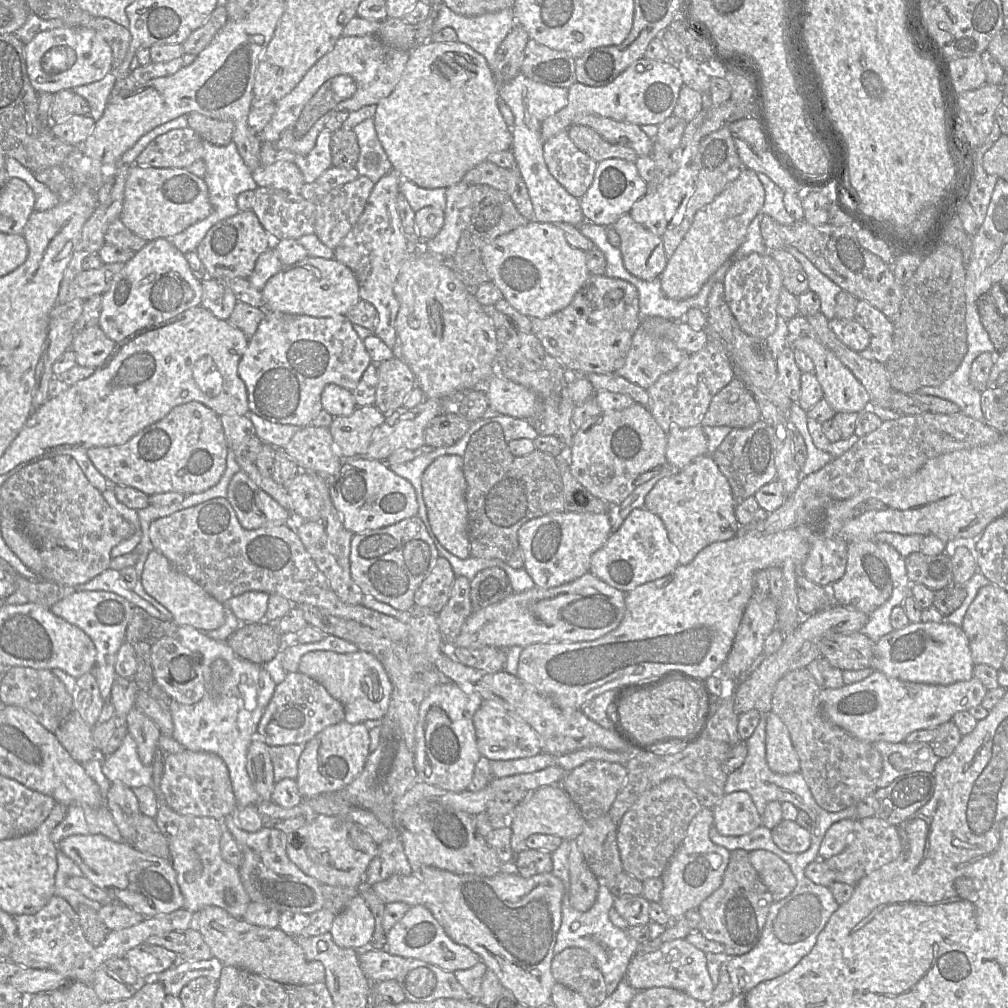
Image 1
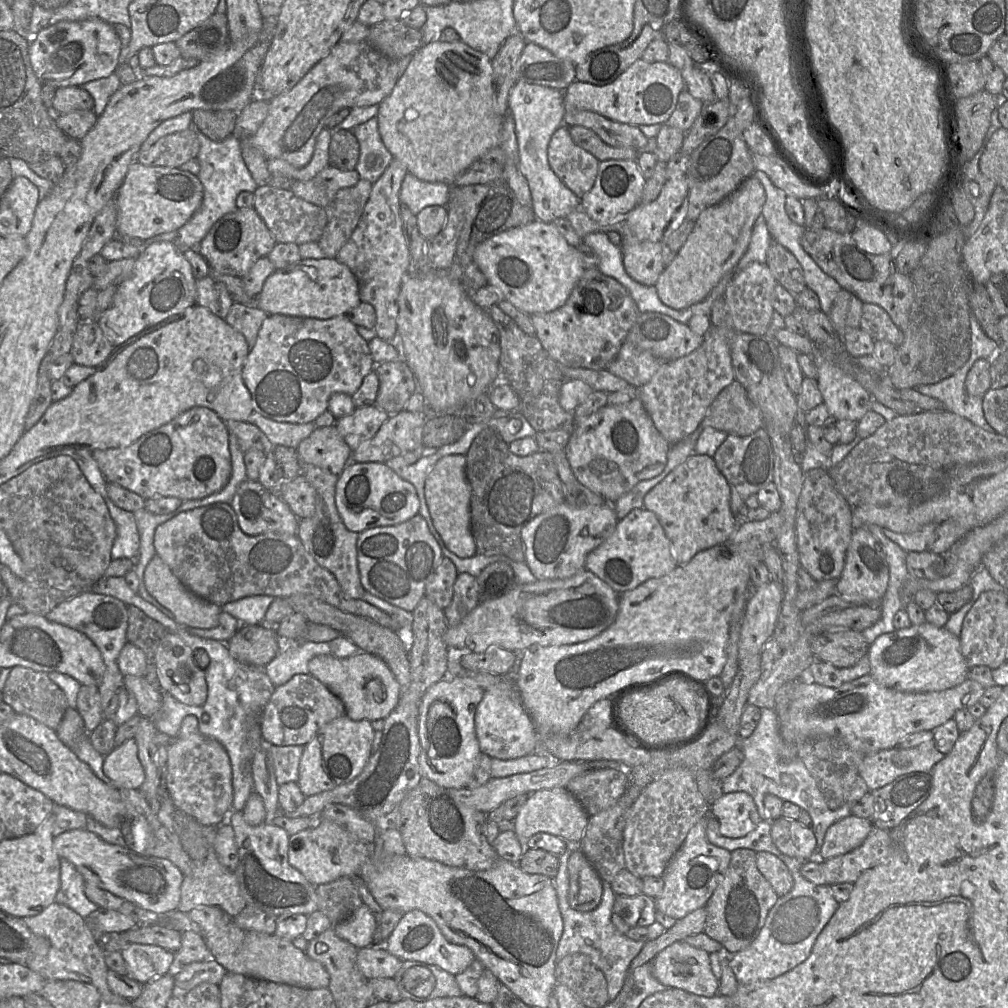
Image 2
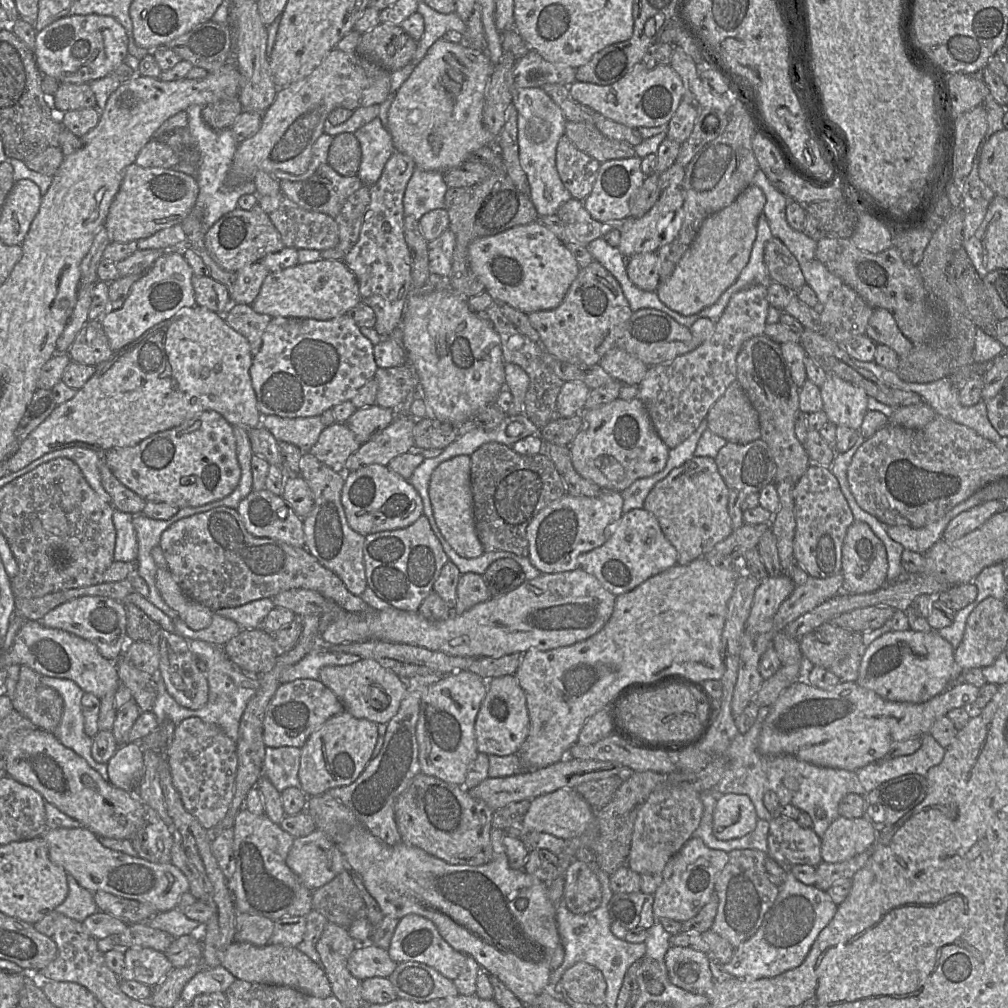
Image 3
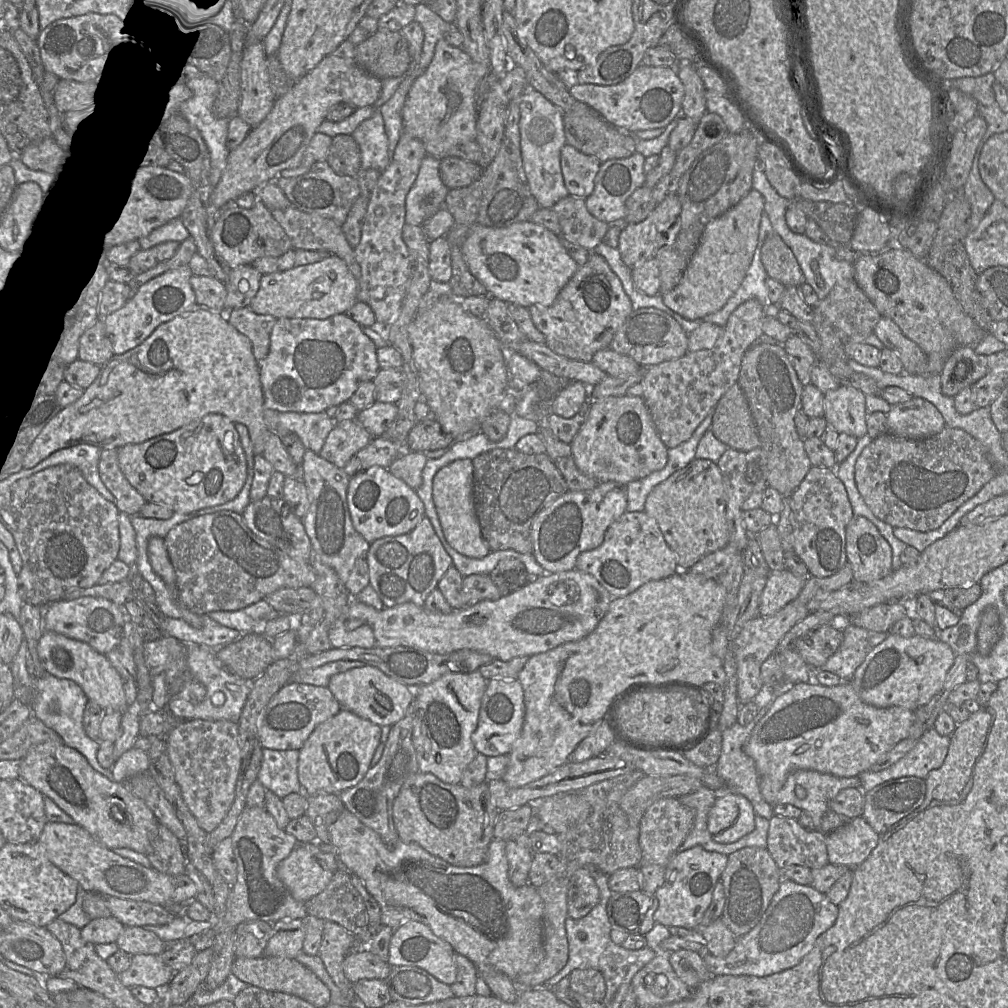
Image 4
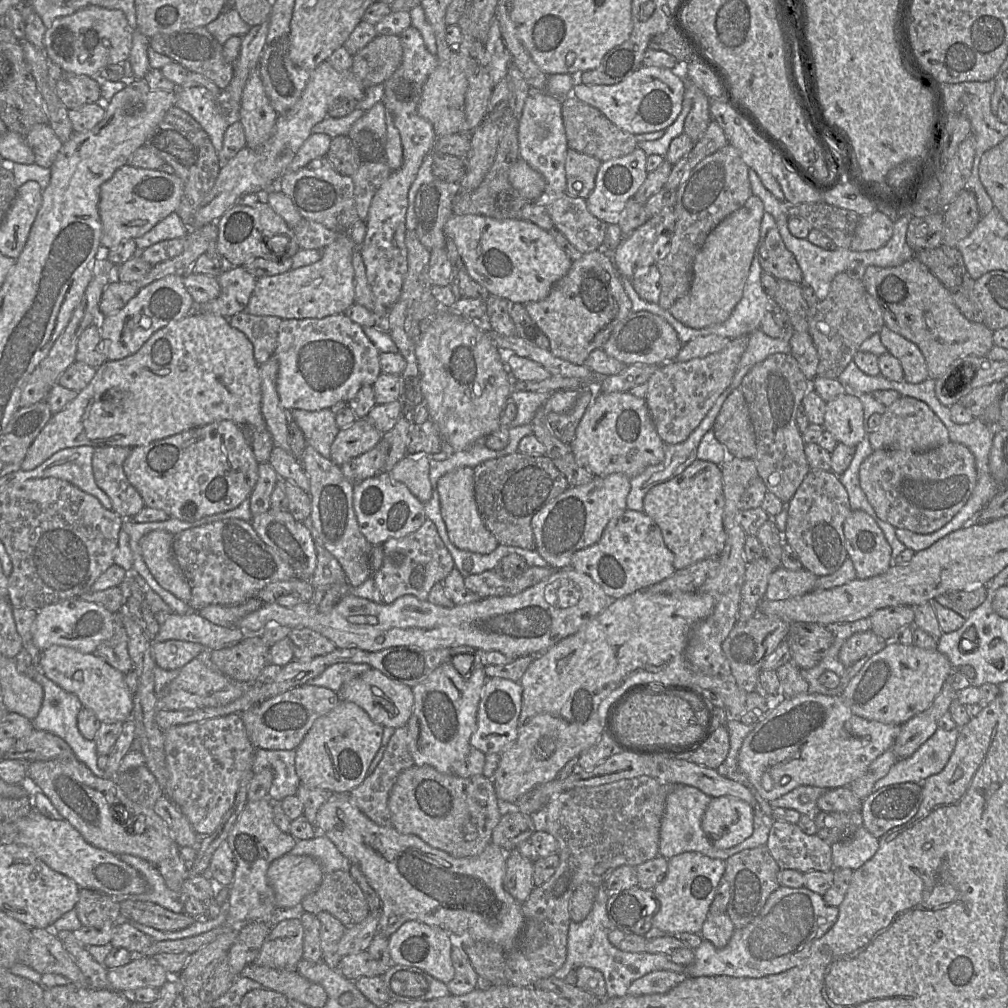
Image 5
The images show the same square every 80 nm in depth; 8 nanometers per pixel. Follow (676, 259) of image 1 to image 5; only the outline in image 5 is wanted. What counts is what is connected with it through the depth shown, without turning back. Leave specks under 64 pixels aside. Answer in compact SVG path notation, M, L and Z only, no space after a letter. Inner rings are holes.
M752 195L743 207L717 225L707 236L694 261L694 276L689 292L675 301L670 313L685 326L702 329L724 323L743 296L755 249L760 239L764 205Z

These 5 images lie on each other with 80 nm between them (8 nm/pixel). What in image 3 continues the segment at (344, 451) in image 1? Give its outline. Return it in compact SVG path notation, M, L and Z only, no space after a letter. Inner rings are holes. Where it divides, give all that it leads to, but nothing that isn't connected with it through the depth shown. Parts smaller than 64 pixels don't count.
M377 404L357 409L346 424L354 433L357 441L364 444L384 430L395 419L395 409Z

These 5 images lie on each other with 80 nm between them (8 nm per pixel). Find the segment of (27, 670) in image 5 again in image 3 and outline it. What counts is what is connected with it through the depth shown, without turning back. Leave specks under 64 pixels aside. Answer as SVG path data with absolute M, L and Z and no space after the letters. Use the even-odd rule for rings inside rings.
M42 675L41 683L56 690L64 702L61 721L53 734L109 782L107 764L95 761L92 756L92 738L84 730L81 699L85 692L74 681L66 678Z

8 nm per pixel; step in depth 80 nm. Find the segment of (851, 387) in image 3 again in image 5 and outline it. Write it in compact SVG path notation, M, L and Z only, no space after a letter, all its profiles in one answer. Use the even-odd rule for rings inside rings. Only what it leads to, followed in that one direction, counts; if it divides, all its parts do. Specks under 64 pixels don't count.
M847 392L827 402L823 427L838 443L855 448L866 435L859 397Z

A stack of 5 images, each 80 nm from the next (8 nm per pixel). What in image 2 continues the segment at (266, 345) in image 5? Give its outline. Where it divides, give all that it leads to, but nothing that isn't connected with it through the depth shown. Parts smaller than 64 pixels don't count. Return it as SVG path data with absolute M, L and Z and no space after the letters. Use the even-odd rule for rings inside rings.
M234 302L231 306L226 322L244 335L249 351L256 343L258 332L268 314L254 304Z

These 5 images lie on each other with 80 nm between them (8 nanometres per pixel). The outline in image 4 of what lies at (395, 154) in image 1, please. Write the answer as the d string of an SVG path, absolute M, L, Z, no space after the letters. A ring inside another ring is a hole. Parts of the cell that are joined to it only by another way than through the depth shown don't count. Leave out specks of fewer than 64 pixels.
M440 39L435 46L433 59L427 69L417 77L411 85L402 109L403 132L419 139L426 150L438 160L448 157L448 151L462 143L475 141L476 124L478 119L477 87L481 79L487 74L487 68L474 62L462 49Z

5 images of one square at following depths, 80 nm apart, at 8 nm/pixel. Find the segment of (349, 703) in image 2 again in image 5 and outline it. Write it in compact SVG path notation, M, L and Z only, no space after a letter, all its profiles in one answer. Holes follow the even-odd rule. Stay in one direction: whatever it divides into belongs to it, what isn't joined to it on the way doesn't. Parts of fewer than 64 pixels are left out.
M375 668L346 682L337 692L340 700L349 701L361 707L371 720L383 727L397 729L406 726L413 712L412 688L395 682Z

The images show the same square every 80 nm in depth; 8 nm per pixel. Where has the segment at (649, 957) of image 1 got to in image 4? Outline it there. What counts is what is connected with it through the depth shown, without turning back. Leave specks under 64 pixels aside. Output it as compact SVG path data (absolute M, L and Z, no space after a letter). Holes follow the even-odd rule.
M681 949L675 952L672 952L669 957L670 964L677 974L677 976L680 978L680 980L685 983L691 990L696 989L701 983L705 982L708 980L710 977L715 977L715 976L710 976L710 973L704 963L703 957L700 953L694 952L692 950L686 950L686 949Z

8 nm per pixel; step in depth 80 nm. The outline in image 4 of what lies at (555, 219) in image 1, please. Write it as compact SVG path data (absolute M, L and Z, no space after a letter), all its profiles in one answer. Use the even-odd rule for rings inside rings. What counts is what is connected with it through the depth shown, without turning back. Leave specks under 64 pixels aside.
M526 89L520 102L520 147L526 184L539 207L550 209L569 195L560 166L560 153L566 144L564 112L537 90Z

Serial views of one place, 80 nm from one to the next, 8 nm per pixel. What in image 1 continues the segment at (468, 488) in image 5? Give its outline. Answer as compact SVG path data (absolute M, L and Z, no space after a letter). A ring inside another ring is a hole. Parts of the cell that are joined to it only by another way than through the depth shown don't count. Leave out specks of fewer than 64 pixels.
M440 456L427 467L422 475L422 494L431 529L440 544L459 559L470 557L465 493L466 481L463 473L462 456Z

